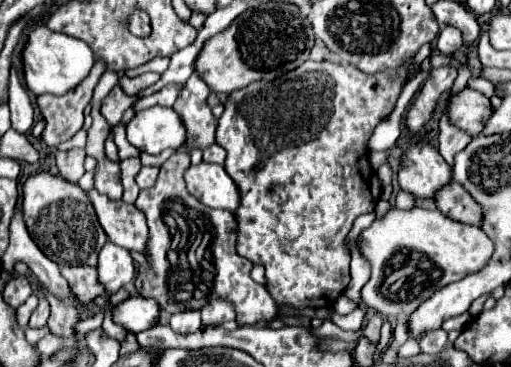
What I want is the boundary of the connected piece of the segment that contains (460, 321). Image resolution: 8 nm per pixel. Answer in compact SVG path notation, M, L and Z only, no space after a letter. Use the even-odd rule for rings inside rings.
M464 312L462 316L456 316L456 318L450 318L448 322L444 322L442 328L444 328L446 332L450 332L450 330L462 330L470 320L472 320L472 316L470 316L468 312Z

